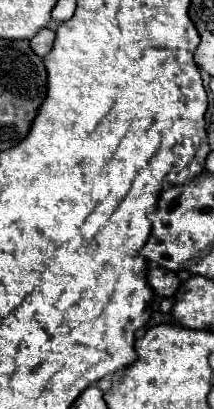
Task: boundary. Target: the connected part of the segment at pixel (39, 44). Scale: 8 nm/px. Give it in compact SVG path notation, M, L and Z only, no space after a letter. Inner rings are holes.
M42 29L34 39L30 39L30 47L40 57L46 57L46 53L50 53L50 49L54 45L54 37L56 37L56 33L52 29Z

